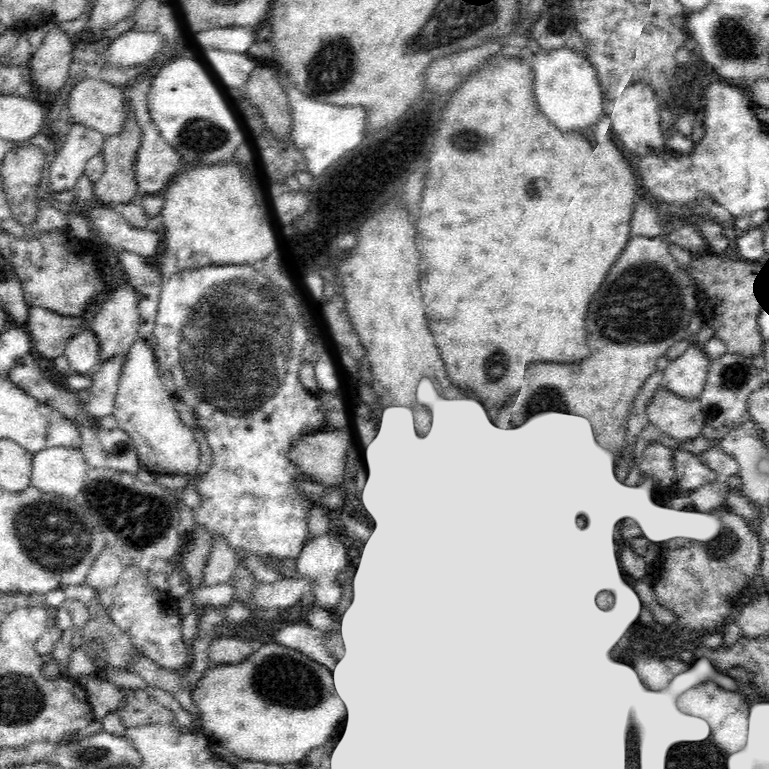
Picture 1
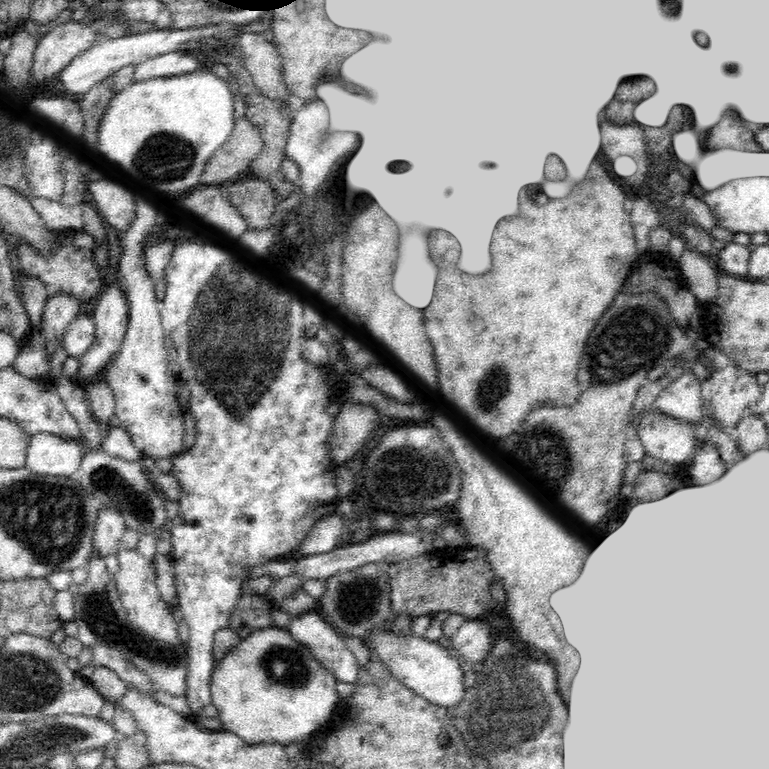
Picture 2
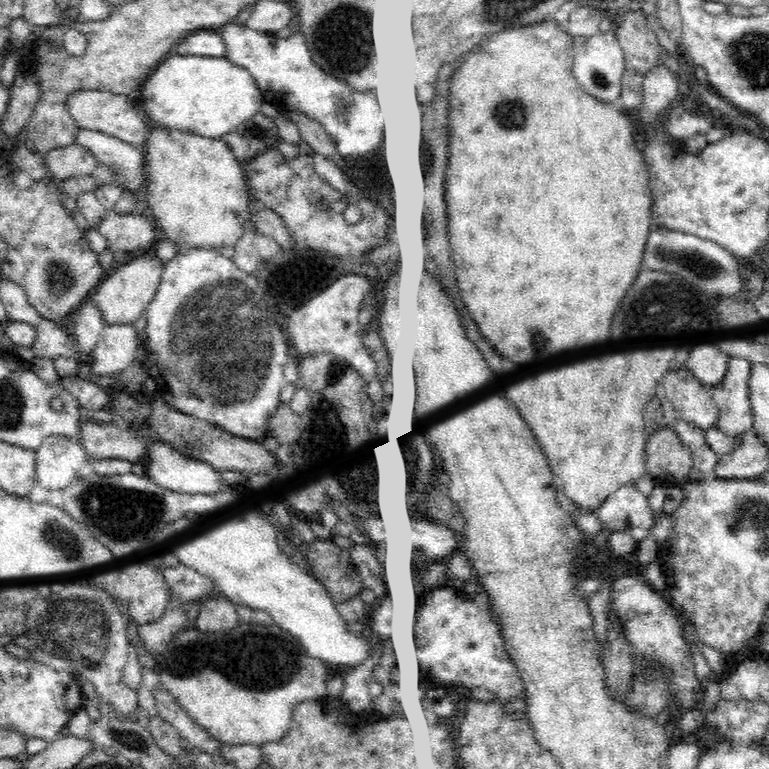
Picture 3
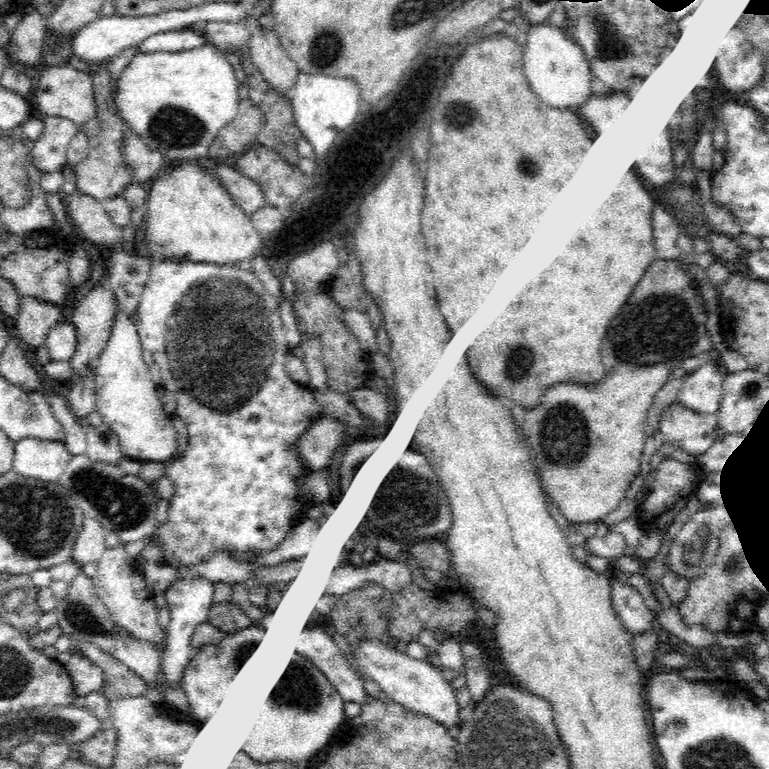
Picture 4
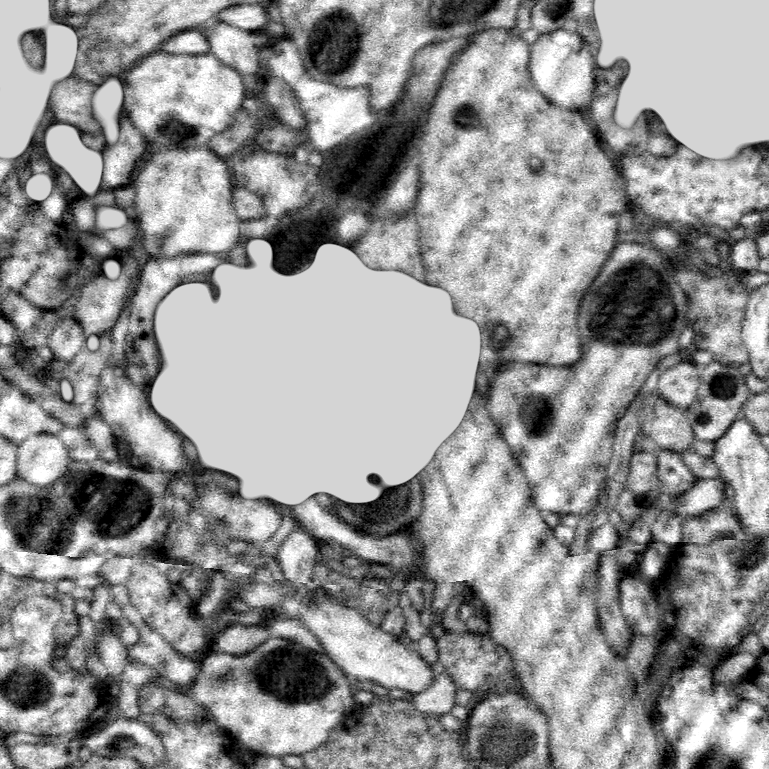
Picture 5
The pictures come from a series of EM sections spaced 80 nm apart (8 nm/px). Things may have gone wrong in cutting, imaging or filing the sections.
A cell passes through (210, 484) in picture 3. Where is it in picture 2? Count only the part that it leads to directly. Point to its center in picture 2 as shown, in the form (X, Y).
(146, 394)

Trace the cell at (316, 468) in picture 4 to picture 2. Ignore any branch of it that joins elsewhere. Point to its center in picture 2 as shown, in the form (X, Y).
(354, 428)

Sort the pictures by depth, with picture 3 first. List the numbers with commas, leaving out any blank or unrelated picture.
3, 5, 1, 4, 2

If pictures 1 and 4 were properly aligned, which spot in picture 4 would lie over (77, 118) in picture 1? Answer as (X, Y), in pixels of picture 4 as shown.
(55, 105)

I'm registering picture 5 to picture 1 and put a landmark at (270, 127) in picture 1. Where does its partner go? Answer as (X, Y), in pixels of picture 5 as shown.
(275, 107)

